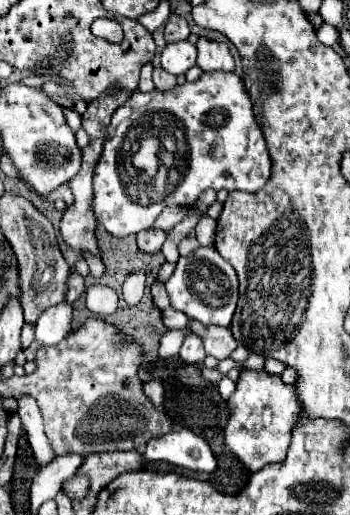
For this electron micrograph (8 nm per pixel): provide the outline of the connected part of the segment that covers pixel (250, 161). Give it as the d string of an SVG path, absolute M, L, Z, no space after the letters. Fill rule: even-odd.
M220 71L204 73L198 81L176 85L170 91L156 91L156 89L150 93L136 91L132 99L112 115L112 123L106 129L104 151L94 171L94 213L108 233L112 233L114 237L128 237L142 229L150 229L154 219L162 213L164 207L170 205L192 207L200 197L200 193L206 189L254 193L260 191L270 177L272 177L272 159L268 155L262 129L256 123L252 101L244 89L244 81L236 73L220 73ZM172 127L178 127L178 135L182 135L186 141L184 177L174 191L172 191L172 163L164 161L166 157L172 155L168 151L160 151L164 149L162 145L164 141L168 139L172 141ZM140 153L150 153L156 159L156 163L150 163L152 167L140 167L144 163L136 161L134 165L134 157L138 157Z

